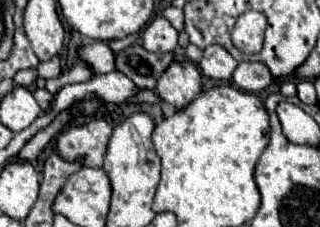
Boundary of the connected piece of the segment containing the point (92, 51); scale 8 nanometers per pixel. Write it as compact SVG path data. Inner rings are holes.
M93 42L89 46L83 46L79 50L79 56L91 64L93 72L99 74L107 74L111 70L115 70L115 54L113 50L107 46L107 42Z

